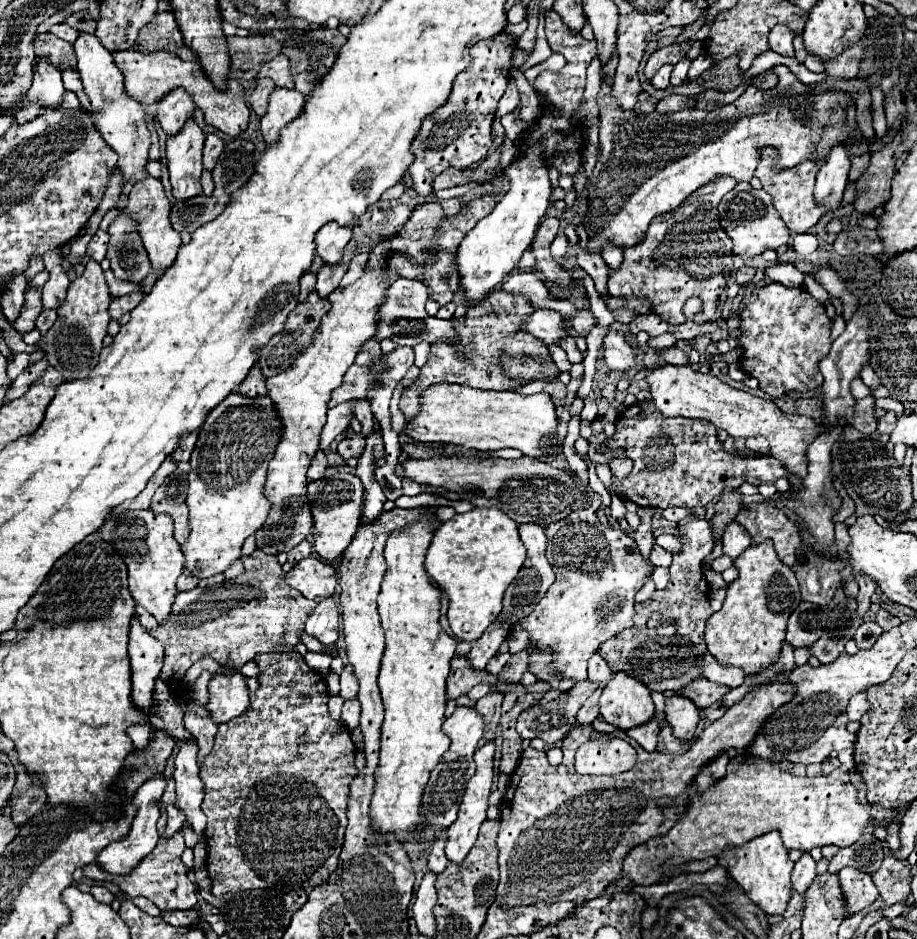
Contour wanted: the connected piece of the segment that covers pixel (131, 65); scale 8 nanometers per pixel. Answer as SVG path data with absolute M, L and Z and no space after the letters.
M124 50L114 54L114 62L124 74L124 86L126 92L138 100L138 102L156 102L170 90L182 86L194 100L194 104L204 112L206 124L222 130L228 136L238 136L248 128L250 122L250 108L244 100L244 86L238 80L228 78L226 88L218 90L214 82L206 76L198 60L182 60L176 54L170 52L158 52L158 54L140 54L138 50Z

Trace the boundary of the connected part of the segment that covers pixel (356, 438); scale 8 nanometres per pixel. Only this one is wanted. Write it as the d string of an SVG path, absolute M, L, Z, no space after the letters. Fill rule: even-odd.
M358 432L358 434L352 434L352 438L344 438L340 444L338 444L338 454L348 460L352 456L360 456L362 450L366 446L366 438Z

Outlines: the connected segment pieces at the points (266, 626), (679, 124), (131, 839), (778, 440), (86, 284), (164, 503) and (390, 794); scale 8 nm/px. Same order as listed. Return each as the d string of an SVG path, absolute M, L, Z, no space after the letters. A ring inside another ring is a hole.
M256 548L254 554L242 556L242 564L244 564L244 574L234 580L224 580L222 584L216 584L210 588L196 586L194 590L178 592L170 620L162 624L158 630L150 632L154 638L158 638L164 644L166 656L164 656L164 668L160 672L160 678L174 692L184 692L184 688L180 686L180 680L186 674L186 670L202 656L210 656L218 664L226 664L240 670L248 660L252 660L260 652L290 652L294 650L294 646L302 642L306 618L312 614L316 604L312 600L306 600L298 590L290 588L284 582L286 574L282 566L278 564L276 556L264 554L262 550Z
M784 65L774 67L773 72L780 82L772 90L758 90L748 86L746 92L732 104L716 108L712 112L706 110L678 110L672 114L644 114L622 112L614 96L610 94L612 78L606 78L602 84L602 94L598 98L600 104L600 152L598 162L594 166L594 174L588 180L588 214L584 218L586 232L590 236L590 250L600 250L604 240L612 240L616 246L634 246L638 238L644 236L650 220L658 214L672 212L678 208L696 188L710 182L716 174L732 176L738 182L750 182L758 162L758 148L776 146L780 158L776 162L776 170L792 168L802 160L826 160L828 152L834 144L846 142L850 132L844 122L844 106L850 102L846 92L838 90L814 90L810 92L790 70ZM802 116L810 120L802 124Z
M156 774L152 778L148 778L140 788L138 792L132 796L132 804L136 806L136 816L132 820L132 826L128 830L128 834L124 838L120 838L118 842L112 842L108 844L96 858L96 862L104 868L104 870L110 870L112 874L128 874L146 854L150 854L158 842L158 832L156 832L156 822L160 818L160 810L158 810L158 802L162 798L166 790L166 780L162 774Z
M664 364L642 370L646 372L646 382L652 392L652 400L664 416L704 418L716 428L726 430L732 438L764 436L770 440L770 456L780 460L790 476L806 476L806 446L814 442L814 438L824 430L812 418L800 414L786 414L774 404L774 400L752 396L750 392L724 384L712 374L702 374L688 366Z
M88 260L84 272L70 282L68 296L58 308L58 320L54 326L40 338L38 344L26 346L26 352L32 350L44 350L48 362L66 378L66 380L76 380L76 378L86 378L90 370L98 362L98 354L102 350L102 340L106 336L106 328L110 322L108 316L108 304L112 296L108 290L108 284L104 280L104 270L96 260Z
M172 472L164 480L164 484L156 490L150 506L154 514L168 514L174 520L174 534L180 544L186 542L186 534L188 534L188 508L184 502L188 490L186 486L188 486L186 474Z
M424 518L406 530L390 534L384 548L388 570L378 596L378 612L386 632L378 686L386 716L380 736L380 764L376 768L370 816L376 834L394 834L400 842L408 842L416 834L422 820L422 794L430 772L450 748L450 738L442 732L442 724L446 718L446 678L458 642L448 636L438 622L440 592L430 586L424 568L424 556L438 524L440 522L428 526L428 518Z

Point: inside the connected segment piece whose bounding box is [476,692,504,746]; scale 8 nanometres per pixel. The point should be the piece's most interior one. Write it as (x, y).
(489, 705)

